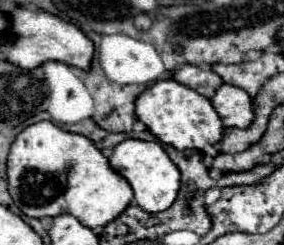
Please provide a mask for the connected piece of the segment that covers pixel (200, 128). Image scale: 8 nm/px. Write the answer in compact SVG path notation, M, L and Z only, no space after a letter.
M159 79L151 87L147 87L137 99L135 99L135 115L145 127L167 145L173 145L175 149L197 149L201 151L205 145L213 145L219 141L223 133L221 119L217 111L213 109L211 101L193 89L179 85L173 79Z

